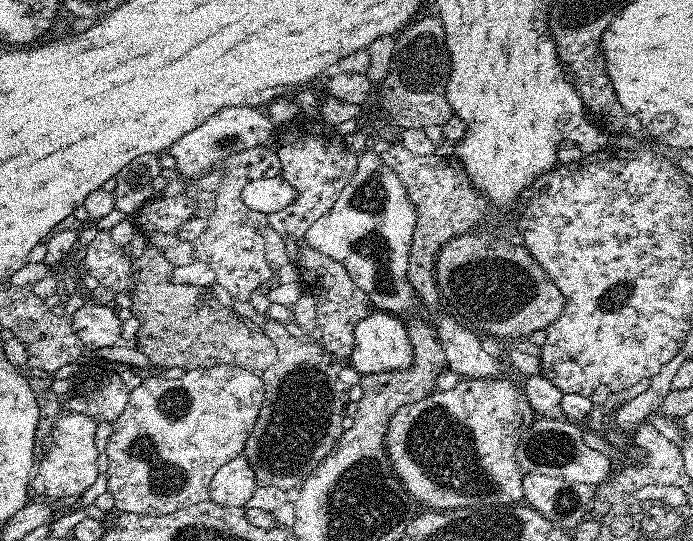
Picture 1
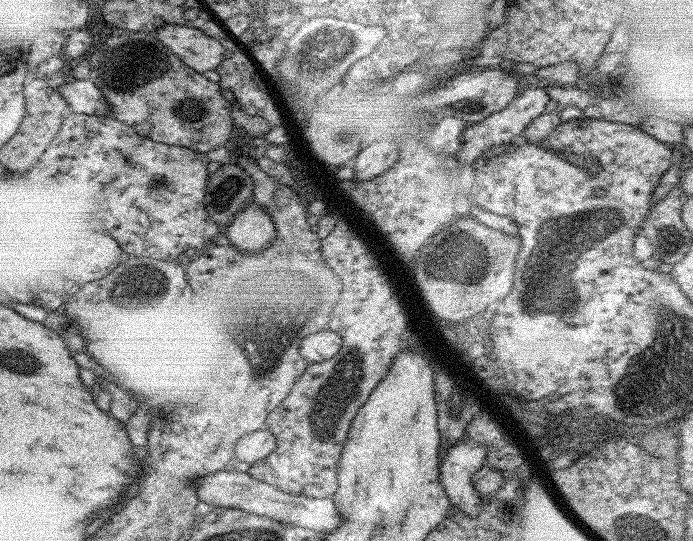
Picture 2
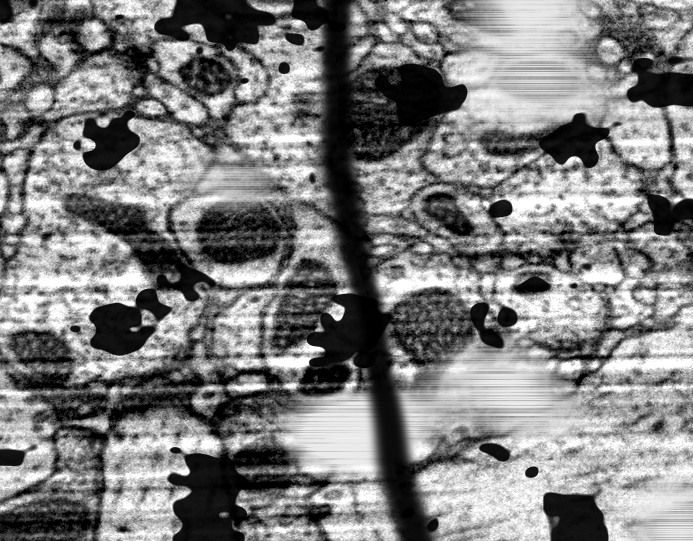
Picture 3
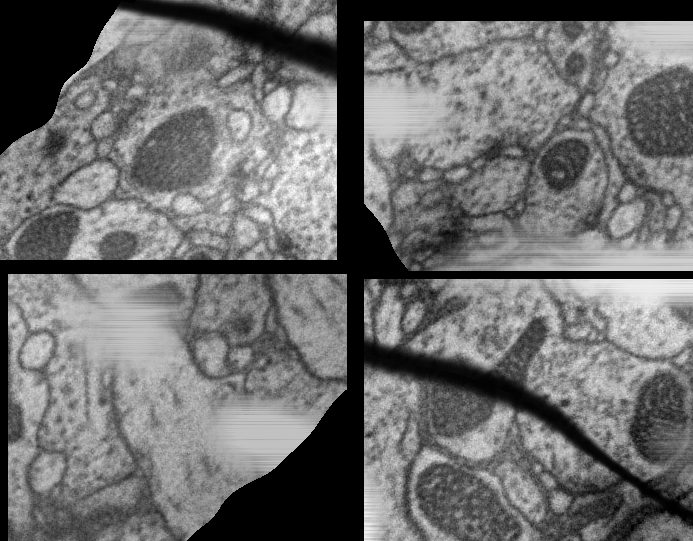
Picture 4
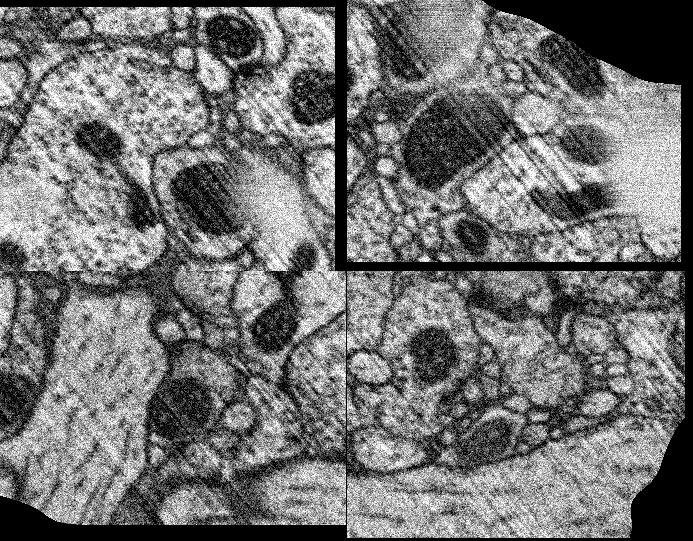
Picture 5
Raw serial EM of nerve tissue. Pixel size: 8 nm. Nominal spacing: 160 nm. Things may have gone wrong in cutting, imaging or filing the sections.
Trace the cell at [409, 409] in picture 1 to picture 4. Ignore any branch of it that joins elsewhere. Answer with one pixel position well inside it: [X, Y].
[324, 202]

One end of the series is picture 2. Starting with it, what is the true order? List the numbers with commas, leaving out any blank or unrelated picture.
2, 4, 3, 5, 1

